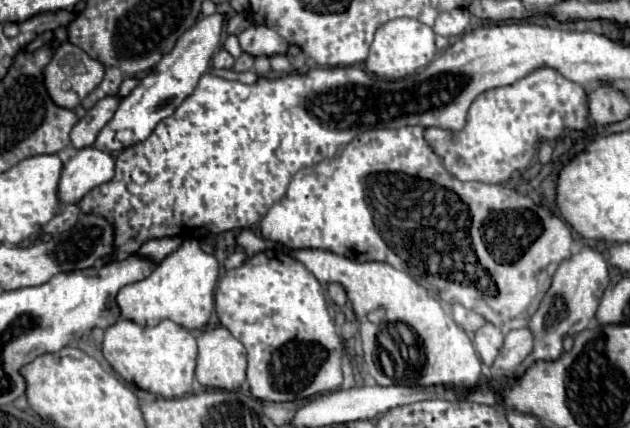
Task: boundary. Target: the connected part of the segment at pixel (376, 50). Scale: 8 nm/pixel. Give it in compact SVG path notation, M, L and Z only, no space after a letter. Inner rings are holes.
M396 18L390 22L384 22L376 34L374 42L370 44L370 54L366 58L366 68L384 80L400 80L410 74L414 74L418 68L424 68L432 62L436 56L436 44L434 44L434 30L426 24L420 24L412 18Z

